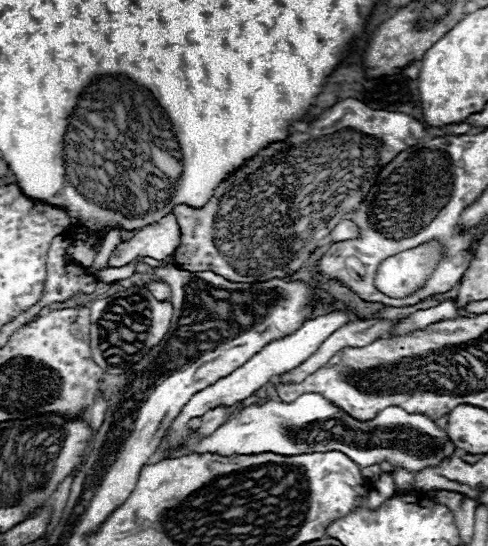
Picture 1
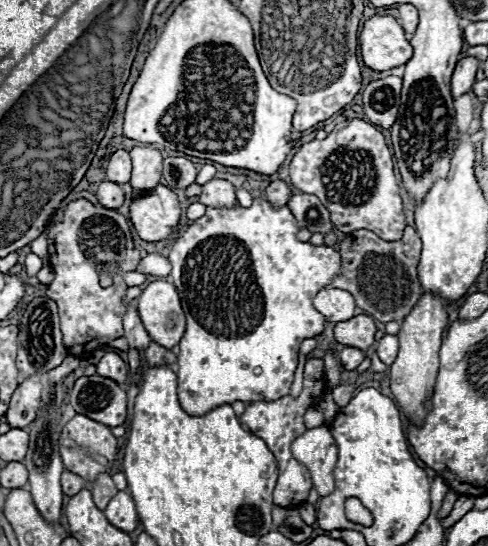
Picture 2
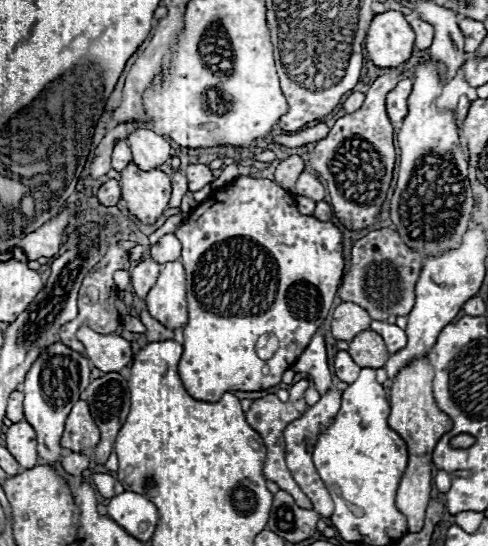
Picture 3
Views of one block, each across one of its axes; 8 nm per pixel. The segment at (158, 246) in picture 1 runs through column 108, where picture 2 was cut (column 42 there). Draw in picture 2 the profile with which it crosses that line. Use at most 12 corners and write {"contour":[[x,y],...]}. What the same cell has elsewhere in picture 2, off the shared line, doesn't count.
{"contour":[[28,254],[24,260],[28,276],[44,266],[42,258],[36,254]]}

